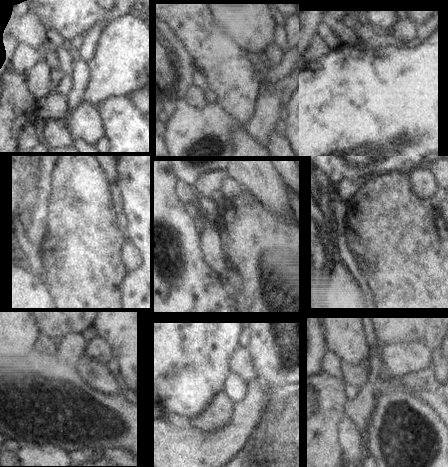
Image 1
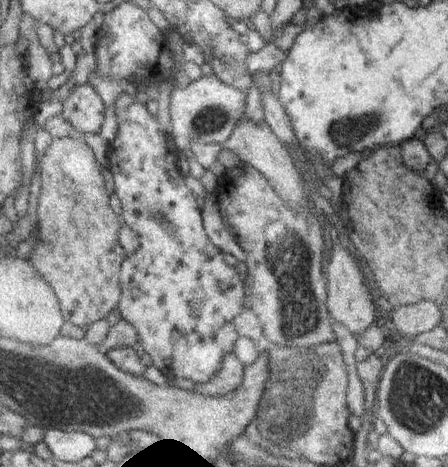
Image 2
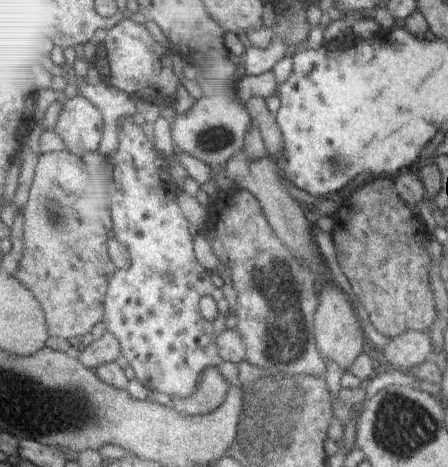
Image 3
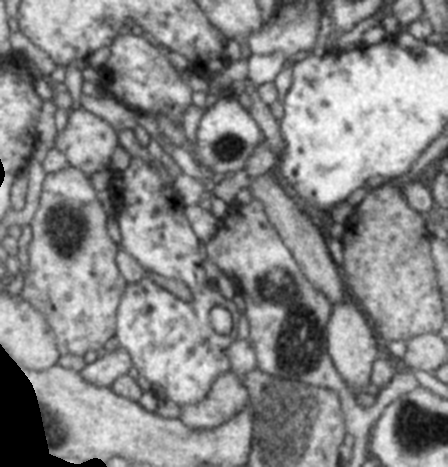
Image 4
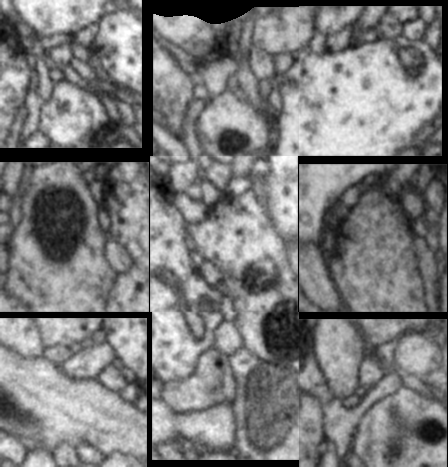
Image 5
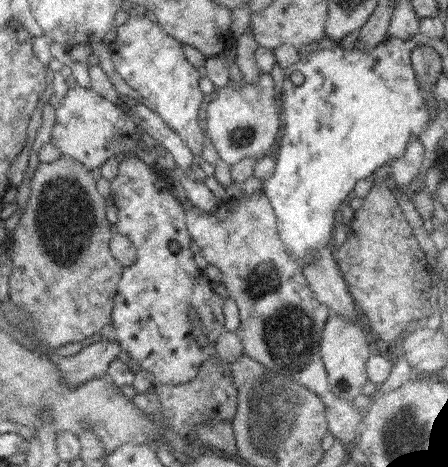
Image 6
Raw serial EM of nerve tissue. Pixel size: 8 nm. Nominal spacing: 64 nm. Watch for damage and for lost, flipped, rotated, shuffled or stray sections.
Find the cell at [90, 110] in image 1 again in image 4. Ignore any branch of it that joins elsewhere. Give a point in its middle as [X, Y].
[88, 142]

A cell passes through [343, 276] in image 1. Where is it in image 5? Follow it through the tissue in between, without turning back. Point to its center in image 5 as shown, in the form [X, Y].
[340, 349]

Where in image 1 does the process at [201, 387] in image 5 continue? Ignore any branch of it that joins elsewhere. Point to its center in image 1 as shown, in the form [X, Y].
[218, 415]

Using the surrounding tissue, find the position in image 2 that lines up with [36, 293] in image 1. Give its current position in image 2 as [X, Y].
[36, 285]

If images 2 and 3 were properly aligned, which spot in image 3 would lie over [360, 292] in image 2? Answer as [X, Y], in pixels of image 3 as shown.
[348, 321]

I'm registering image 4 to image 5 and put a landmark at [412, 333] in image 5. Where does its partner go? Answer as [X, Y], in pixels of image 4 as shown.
[425, 331]

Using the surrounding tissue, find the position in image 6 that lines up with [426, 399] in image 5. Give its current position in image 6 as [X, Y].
[432, 396]

